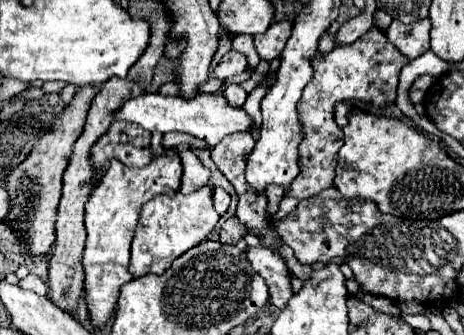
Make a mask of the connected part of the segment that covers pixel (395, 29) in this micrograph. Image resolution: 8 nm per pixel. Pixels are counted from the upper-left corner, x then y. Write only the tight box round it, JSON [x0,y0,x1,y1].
[385,17,431,59]

